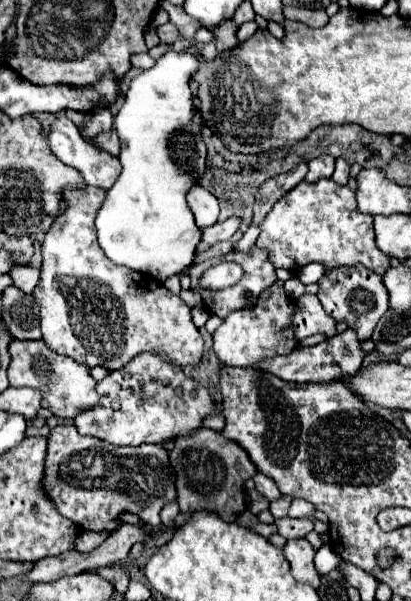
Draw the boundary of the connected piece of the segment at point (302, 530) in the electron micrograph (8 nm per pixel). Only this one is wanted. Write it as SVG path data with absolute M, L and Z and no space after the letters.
M292 517L276 521L276 527L284 539L304 539L310 531L314 531L314 523L310 519L292 519Z

